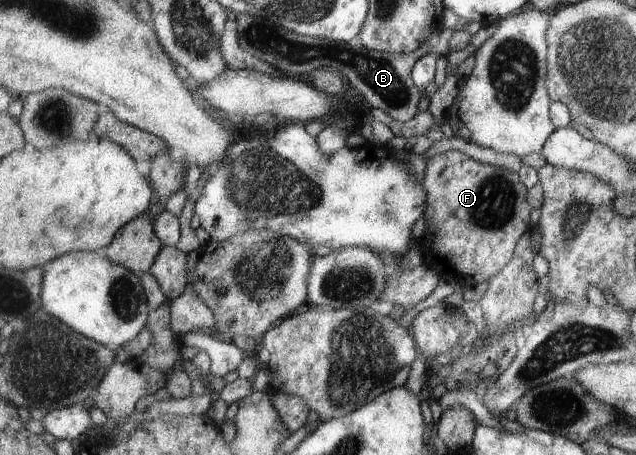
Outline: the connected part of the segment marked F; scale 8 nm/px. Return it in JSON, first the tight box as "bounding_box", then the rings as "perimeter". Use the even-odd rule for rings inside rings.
{"bounding_box":[420,150,533,286],"perimeter":[[[460,150],[445,151],[444,153],[435,155],[429,159],[427,172],[424,176],[424,185],[425,190],[428,192],[424,215],[426,232],[428,232],[426,241],[428,241],[428,243],[420,243],[420,247],[422,247],[422,251],[424,251],[424,263],[426,263],[426,265],[432,265],[434,271],[438,271],[438,273],[444,277],[444,280],[459,281],[462,286],[470,286],[472,284],[482,283],[482,281],[489,281],[513,261],[515,249],[520,238],[533,228],[530,225],[530,213],[532,213],[533,207],[530,205],[527,196],[529,189],[526,187],[525,183],[522,183],[521,177],[508,168],[482,163]]]}

